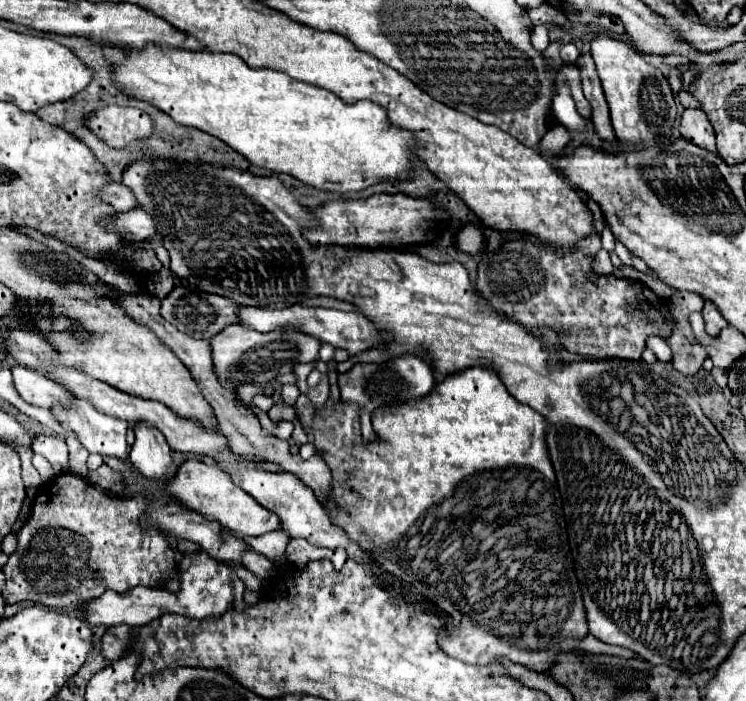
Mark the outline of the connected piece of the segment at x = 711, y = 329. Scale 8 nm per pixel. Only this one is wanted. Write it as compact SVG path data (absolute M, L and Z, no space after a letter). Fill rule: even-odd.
M706 301L704 303L704 309L702 309L702 317L704 317L704 323L706 323L706 333L712 335L712 337L718 337L720 329L728 327L726 319L720 315L720 311L714 307L714 303Z

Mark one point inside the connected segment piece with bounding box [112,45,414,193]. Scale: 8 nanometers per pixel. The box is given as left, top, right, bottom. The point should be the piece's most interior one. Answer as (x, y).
(290, 127)

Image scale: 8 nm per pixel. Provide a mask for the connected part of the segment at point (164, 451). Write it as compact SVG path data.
M134 425L136 441L130 449L130 461L148 479L164 479L172 467L172 451L158 429L152 425Z

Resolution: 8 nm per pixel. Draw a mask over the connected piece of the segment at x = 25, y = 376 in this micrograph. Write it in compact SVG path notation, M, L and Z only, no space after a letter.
M14 365L12 367L12 381L14 381L18 395L32 405L52 409L58 403L68 403L68 395L64 393L64 389L60 385L56 385L48 377L36 373L28 367Z

